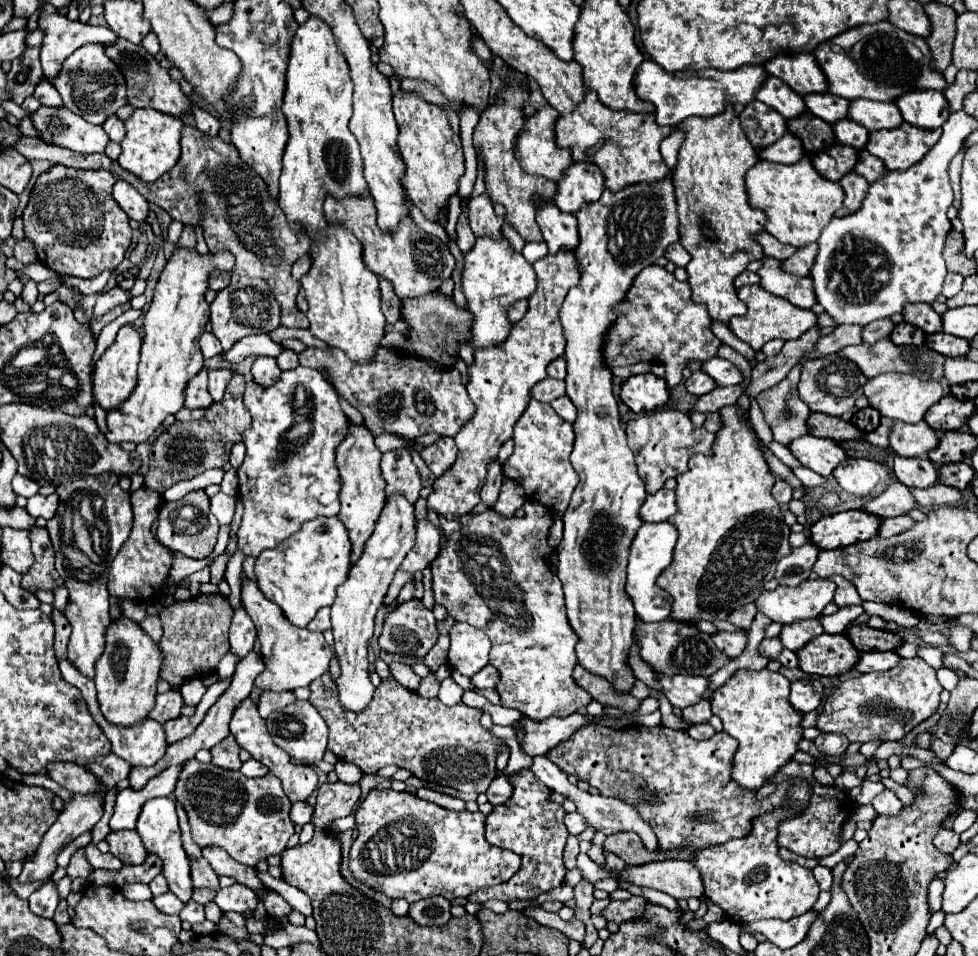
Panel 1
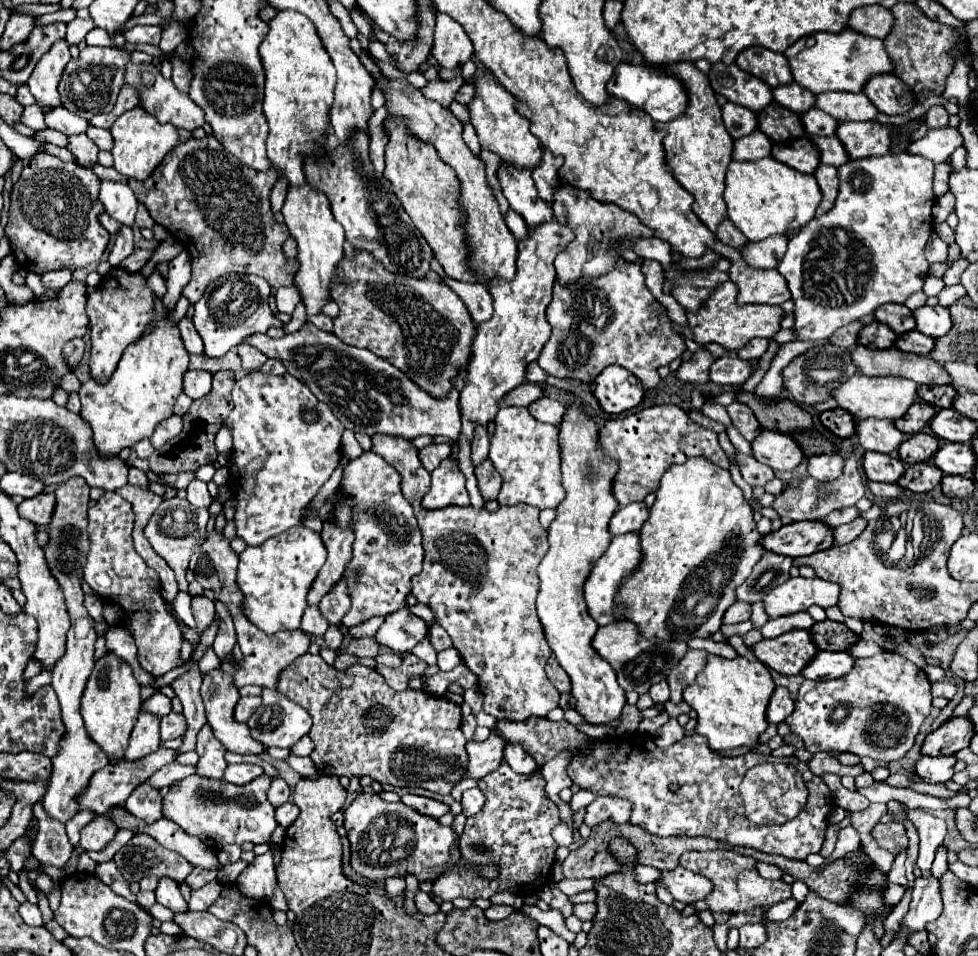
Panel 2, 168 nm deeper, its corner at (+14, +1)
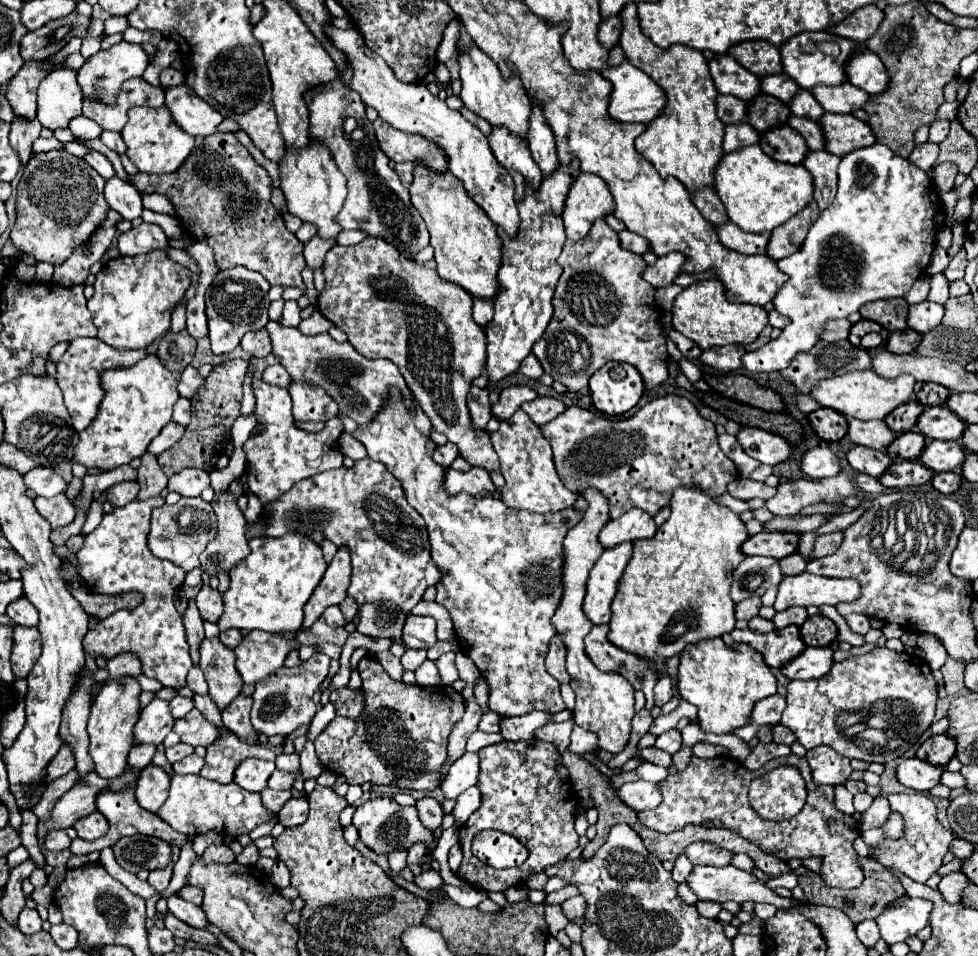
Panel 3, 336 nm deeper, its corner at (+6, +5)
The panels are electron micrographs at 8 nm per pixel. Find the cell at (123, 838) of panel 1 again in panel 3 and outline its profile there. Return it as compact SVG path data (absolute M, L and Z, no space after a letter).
M92 812L90 816L84 816L82 820L76 820L74 830L78 832L78 838L82 838L82 840L96 840L96 838L106 834L108 822L100 812Z

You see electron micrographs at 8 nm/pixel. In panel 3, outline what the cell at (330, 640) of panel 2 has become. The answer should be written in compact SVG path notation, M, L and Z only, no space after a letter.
M348 596L346 600L342 600L342 602L340 602L340 610L342 610L344 618L346 618L348 622L352 622L352 620L354 620L354 616L358 614L358 604L356 604L356 600L350 600L350 596Z

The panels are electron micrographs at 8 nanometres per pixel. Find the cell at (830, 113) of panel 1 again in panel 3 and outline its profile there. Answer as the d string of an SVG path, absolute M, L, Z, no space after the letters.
M770 74L770 76L760 78L760 88L762 88L762 92L766 92L770 96L778 96L778 100L782 100L786 104L798 92L798 84L794 80L790 80L790 76L786 76L786 74Z

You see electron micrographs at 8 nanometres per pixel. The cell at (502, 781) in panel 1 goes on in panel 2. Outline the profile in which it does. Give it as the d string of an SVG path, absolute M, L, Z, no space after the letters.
M470 788L470 790L466 790L462 794L462 808L464 808L462 812L466 816L472 816L472 814L476 814L484 806L484 802L486 802L484 792L480 788Z

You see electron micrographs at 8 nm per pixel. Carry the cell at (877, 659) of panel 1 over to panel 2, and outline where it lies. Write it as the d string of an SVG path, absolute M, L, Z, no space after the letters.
M818 652L818 656L814 656L814 660L802 670L802 676L810 680L842 678L854 668L854 664L856 658L848 652Z

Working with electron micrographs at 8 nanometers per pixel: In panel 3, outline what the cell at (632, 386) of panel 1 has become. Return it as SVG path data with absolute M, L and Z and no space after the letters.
M624 362L604 364L590 378L592 406L608 416L620 416L632 410L644 392L638 370Z

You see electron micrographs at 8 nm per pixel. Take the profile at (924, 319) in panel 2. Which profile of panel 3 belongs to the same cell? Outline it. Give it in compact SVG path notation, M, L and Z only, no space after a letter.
M920 302L908 308L908 326L920 334L930 332L932 328L936 328L942 322L944 316L944 306L936 304L936 302Z

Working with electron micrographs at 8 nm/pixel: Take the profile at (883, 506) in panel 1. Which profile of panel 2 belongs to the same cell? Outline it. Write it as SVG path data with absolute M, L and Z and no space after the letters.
M850 506L850 508L842 508L838 512L832 512L830 516L824 518L824 522L828 526L840 526L840 524L846 524L846 522L852 522L860 516L860 510L856 506Z

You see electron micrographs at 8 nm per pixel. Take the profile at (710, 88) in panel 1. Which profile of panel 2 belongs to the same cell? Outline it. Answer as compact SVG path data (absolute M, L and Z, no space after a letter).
M622 62L614 70L614 76L606 84L608 92L620 100L626 100L628 104L640 108L642 112L650 114L654 122L670 122L684 114L684 108L688 108L688 94L686 86L678 82L678 76L670 76L662 68L652 68L644 64L628 64Z

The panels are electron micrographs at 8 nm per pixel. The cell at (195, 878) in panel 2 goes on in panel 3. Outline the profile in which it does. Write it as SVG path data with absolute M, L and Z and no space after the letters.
M210 844L204 854L202 854L202 860L206 864L230 864L234 862L234 852L228 848L228 844Z

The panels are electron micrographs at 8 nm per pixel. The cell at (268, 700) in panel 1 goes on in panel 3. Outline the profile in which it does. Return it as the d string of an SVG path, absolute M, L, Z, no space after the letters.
M242 694L236 696L222 710L222 724L230 732L234 732L242 742L246 740L246 744L256 744L258 738L250 724L250 708L252 708L252 700L248 696L242 696Z

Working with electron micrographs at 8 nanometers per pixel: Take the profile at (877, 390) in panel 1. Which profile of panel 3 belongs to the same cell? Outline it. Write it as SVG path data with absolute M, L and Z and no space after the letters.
M854 370L854 372L846 372L842 376L832 376L832 378L820 380L818 388L812 388L808 396L812 396L820 408L832 408L832 410L844 414L846 418L882 420L896 406L906 404L914 398L914 384L916 384L916 380L908 374L888 380L888 378L878 376L874 370Z

